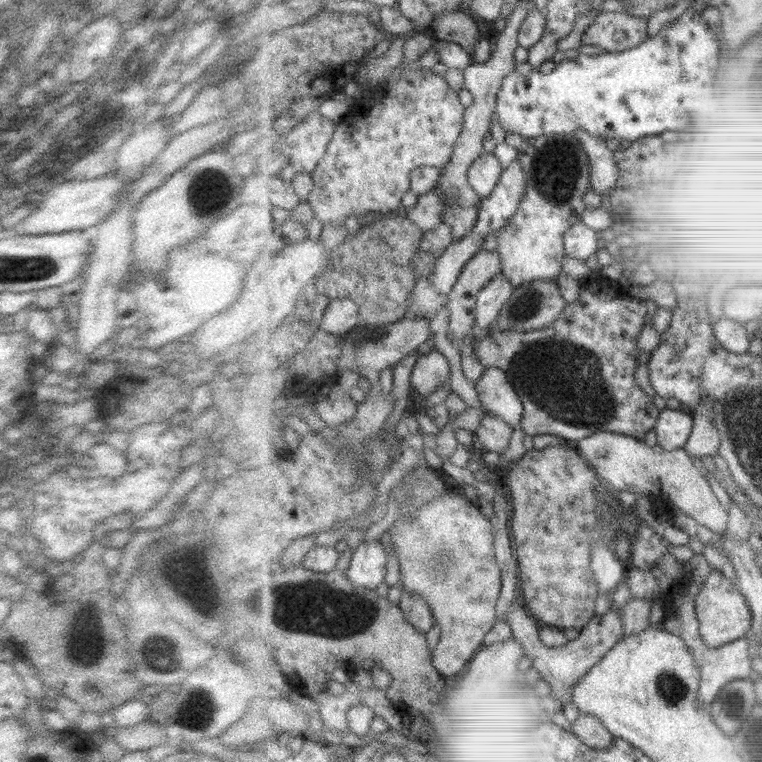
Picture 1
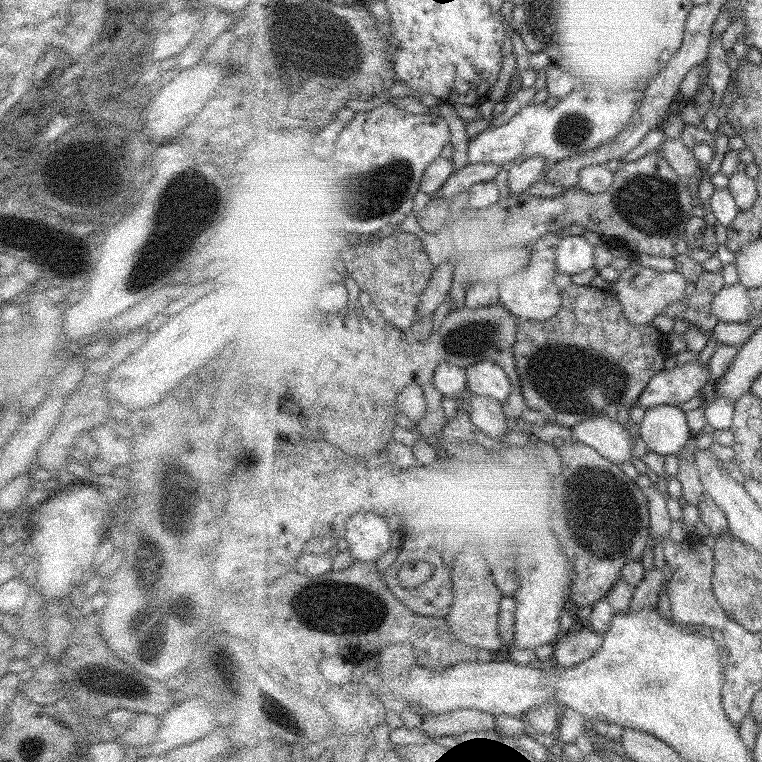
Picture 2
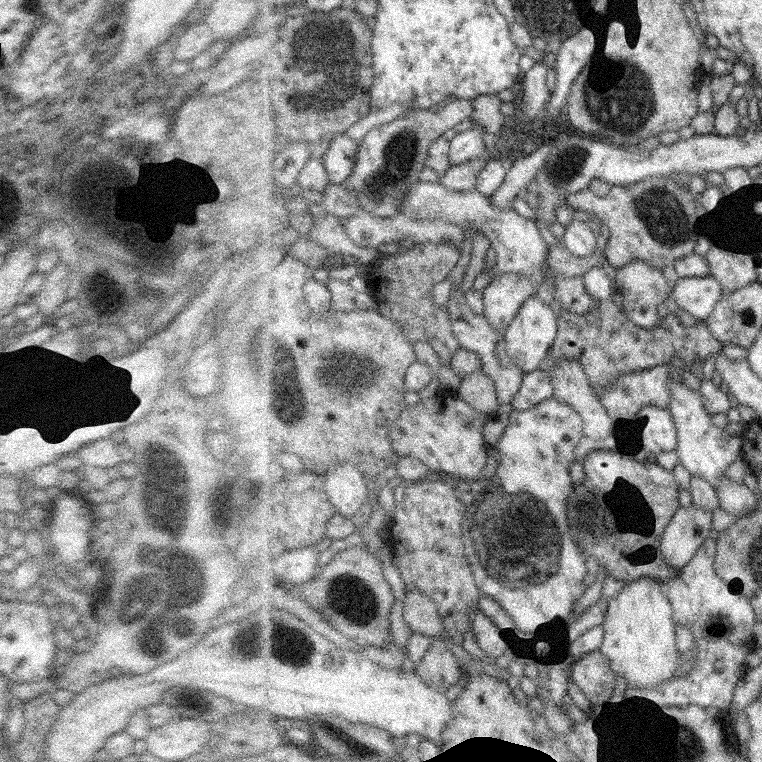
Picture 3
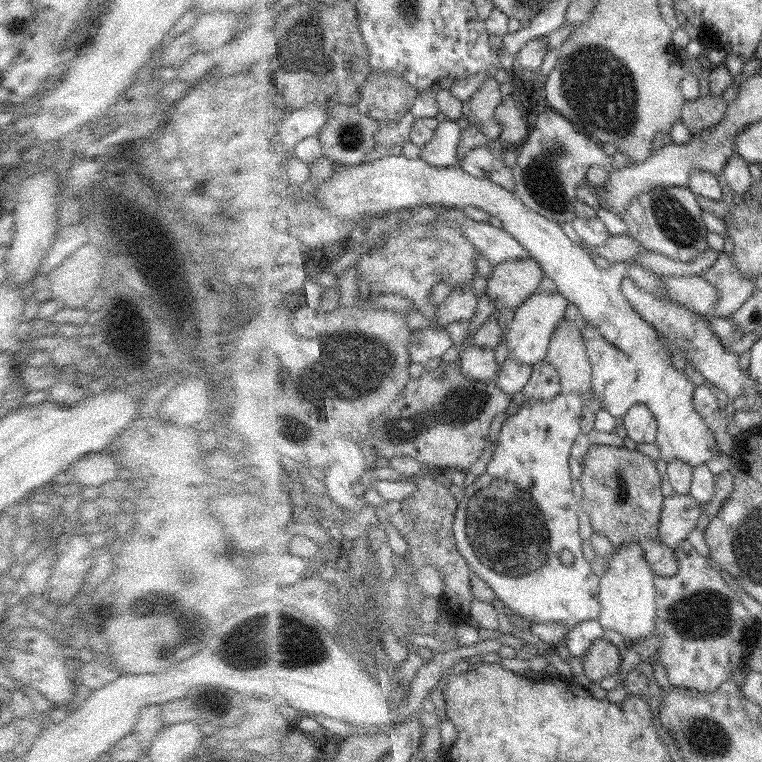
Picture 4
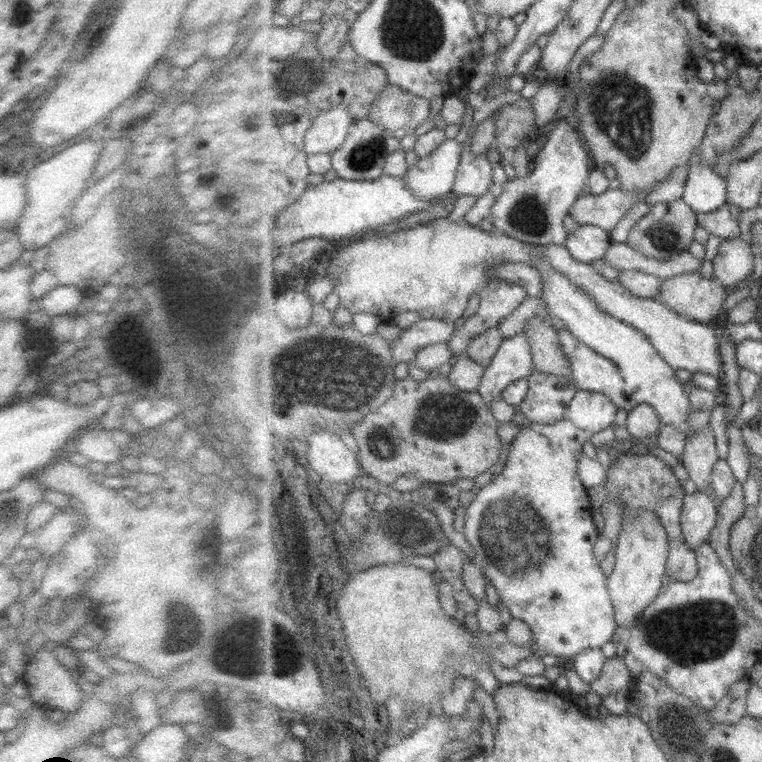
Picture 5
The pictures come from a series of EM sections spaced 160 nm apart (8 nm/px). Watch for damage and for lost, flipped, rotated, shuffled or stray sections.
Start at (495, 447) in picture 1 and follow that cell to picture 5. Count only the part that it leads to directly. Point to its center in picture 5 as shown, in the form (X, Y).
(467, 375)

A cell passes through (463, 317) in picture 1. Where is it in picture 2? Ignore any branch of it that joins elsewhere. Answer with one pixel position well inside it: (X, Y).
(508, 262)

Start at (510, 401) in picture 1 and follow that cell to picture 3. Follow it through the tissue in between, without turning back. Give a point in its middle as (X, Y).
(473, 332)

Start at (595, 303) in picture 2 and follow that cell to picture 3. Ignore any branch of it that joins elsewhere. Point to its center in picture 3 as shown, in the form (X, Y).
(608, 345)

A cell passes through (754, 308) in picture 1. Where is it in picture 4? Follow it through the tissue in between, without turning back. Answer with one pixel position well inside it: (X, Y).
(695, 293)

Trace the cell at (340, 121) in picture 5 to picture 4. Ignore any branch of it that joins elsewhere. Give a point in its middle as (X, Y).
(312, 121)

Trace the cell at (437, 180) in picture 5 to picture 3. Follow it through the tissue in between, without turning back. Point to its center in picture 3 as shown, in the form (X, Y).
(466, 146)

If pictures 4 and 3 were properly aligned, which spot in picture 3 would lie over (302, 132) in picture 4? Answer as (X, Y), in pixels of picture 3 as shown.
(308, 152)

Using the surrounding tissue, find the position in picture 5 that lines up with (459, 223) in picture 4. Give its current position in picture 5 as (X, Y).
(454, 244)

